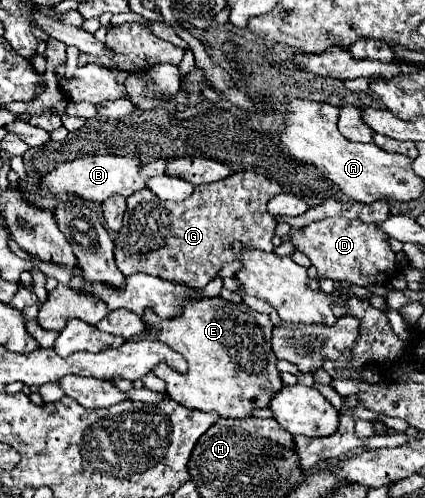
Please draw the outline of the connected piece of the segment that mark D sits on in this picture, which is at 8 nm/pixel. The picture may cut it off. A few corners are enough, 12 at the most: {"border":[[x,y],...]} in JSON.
{"border":[[328,217],[292,231],[320,281],[388,283],[382,231]]}

